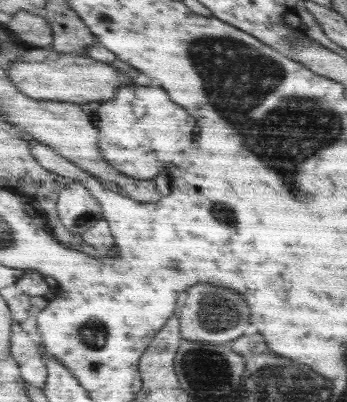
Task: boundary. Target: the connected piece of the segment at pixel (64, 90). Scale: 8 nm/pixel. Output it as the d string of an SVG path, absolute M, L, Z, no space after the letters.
M33 47L27 51L5 73L26 96L36 100L59 100L86 107L89 102L112 100L115 92L134 79L123 76L111 63L103 63L87 55L56 52L53 47Z

